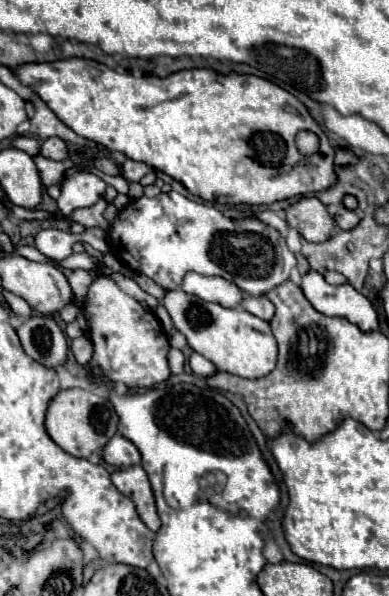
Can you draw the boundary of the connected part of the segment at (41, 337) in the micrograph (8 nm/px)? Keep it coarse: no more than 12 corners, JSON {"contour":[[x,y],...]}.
{"contour":[[51,316],[17,330],[25,354],[45,366],[65,364],[67,338]]}

